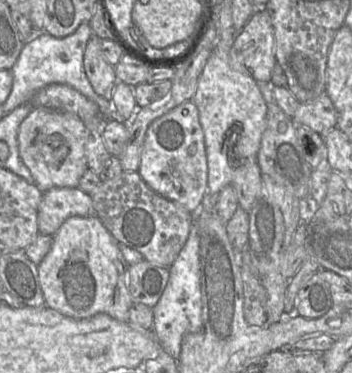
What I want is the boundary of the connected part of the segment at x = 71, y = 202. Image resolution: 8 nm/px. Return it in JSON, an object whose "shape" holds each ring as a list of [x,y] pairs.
{"shape":[[[51,188],[42,194],[38,210],[38,230],[41,235],[53,236],[70,217],[94,216],[90,195],[79,188]]]}

